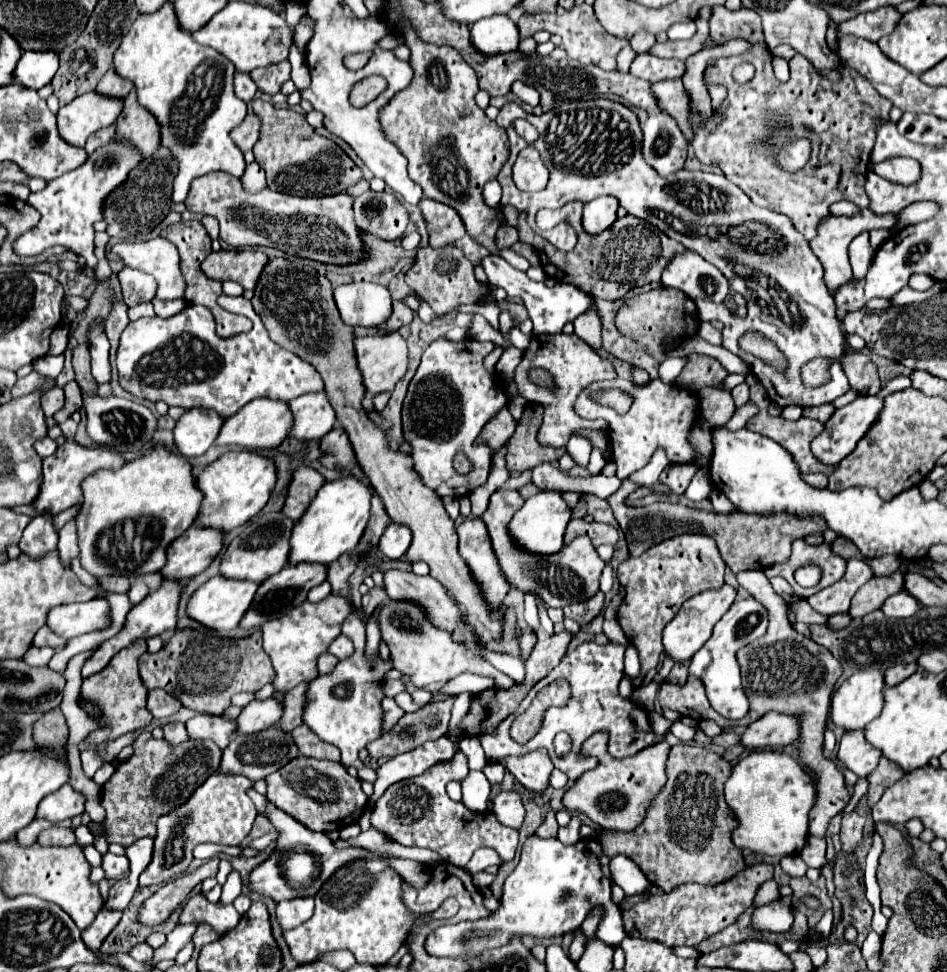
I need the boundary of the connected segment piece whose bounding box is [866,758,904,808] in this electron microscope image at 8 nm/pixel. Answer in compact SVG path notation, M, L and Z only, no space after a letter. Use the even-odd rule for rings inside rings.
M882 758L880 764L878 764L878 768L868 776L868 792L866 792L866 802L868 802L868 806L872 808L872 806L876 804L876 800L880 800L882 792L884 792L890 784L898 782L902 776L904 776L904 772L902 772L896 764L890 764L890 760Z

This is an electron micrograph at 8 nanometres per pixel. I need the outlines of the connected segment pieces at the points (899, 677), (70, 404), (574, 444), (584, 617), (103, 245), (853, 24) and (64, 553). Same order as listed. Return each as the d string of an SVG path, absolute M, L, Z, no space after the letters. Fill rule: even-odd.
M897 664L892 666L886 670L886 686L896 686L896 684L900 684L904 680L904 678L908 678L914 670L916 670L918 666L916 664Z
M70 380L70 382L64 386L64 392L66 392L66 402L64 402L64 406L54 414L54 420L56 420L58 424L64 422L66 418L70 418L72 412L76 412L76 410L82 408L82 390L80 390L80 386L78 386L76 380Z
M572 436L566 444L566 450L568 454L574 458L576 466L582 466L586 468L588 466L588 460L590 460L590 452L592 452L592 444L588 440L582 440L580 436Z
M598 592L598 596L582 602L582 604L572 604L564 608L564 616L576 620L580 626L586 626L588 622L592 622L604 608L604 594Z
M96 232L96 240L94 240L94 253L100 260L106 258L108 252L108 240L110 236L106 232Z
M878 8L878 12L858 14L856 18L842 22L840 32L854 34L870 42L878 42L882 36L890 34L896 28L900 16L902 14L896 12L896 8Z
M70 520L58 534L60 534L60 542L58 542L60 562L62 562L64 568L70 568L70 562L78 556L78 542L76 542L74 520Z

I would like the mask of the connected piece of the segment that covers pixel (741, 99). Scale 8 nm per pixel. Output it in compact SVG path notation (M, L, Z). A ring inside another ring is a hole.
M712 6L710 22L744 22L744 36L750 36L756 46L742 56L716 60L716 64L704 74L706 84L726 86L728 96L718 112L706 122L696 116L694 110L688 112L694 130L692 148L696 158L702 164L720 166L726 178L746 190L754 204L788 214L806 240L816 238L818 224L830 216L830 206L834 202L850 200L858 206L870 206L864 182L876 140L874 118L888 120L888 112L892 108L890 100L880 96L862 74L856 74L846 66L842 66L842 82L832 84L832 94L816 94L818 84L812 88L782 84L774 76L772 54L764 50L762 34L758 38L754 34L756 28L760 28L760 20L752 10ZM742 62L752 64L756 70L754 78L746 84L738 84L732 78L732 70ZM798 138L810 140L810 160L804 168L800 168L800 172L782 170L776 166L776 158L770 156L768 140L772 140L780 150Z

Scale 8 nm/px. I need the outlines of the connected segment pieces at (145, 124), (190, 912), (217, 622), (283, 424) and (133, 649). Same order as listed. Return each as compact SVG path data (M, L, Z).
M134 90L126 96L124 108L116 118L116 138L138 148L142 158L150 158L158 150L158 122L138 104Z
M202 892L194 894L186 900L178 922L180 924L190 924L190 922L206 922L210 924L218 934L226 934L234 930L238 924L240 914L232 904L222 904L222 902L210 902Z
M214 576L190 596L186 614L202 626L208 626L218 632L228 632L238 626L238 620L242 618L242 612L246 612L246 606L250 606L256 588L258 586L248 580L226 580L224 576Z
M258 398L224 420L216 438L216 446L238 446L248 452L272 450L286 438L286 428L290 428L290 410L286 410L286 402Z
M138 640L138 642L130 644L128 648L120 650L102 672L98 672L98 674L94 674L82 682L82 694L80 696L82 696L82 700L90 700L92 704L96 704L96 716L90 714L90 718L100 724L98 730L88 734L88 738L84 740L86 744L102 744L102 742L114 740L126 732L146 728L152 722L152 716L146 708L148 690L142 684L140 674L138 674L138 658L144 652L146 652L146 642Z

